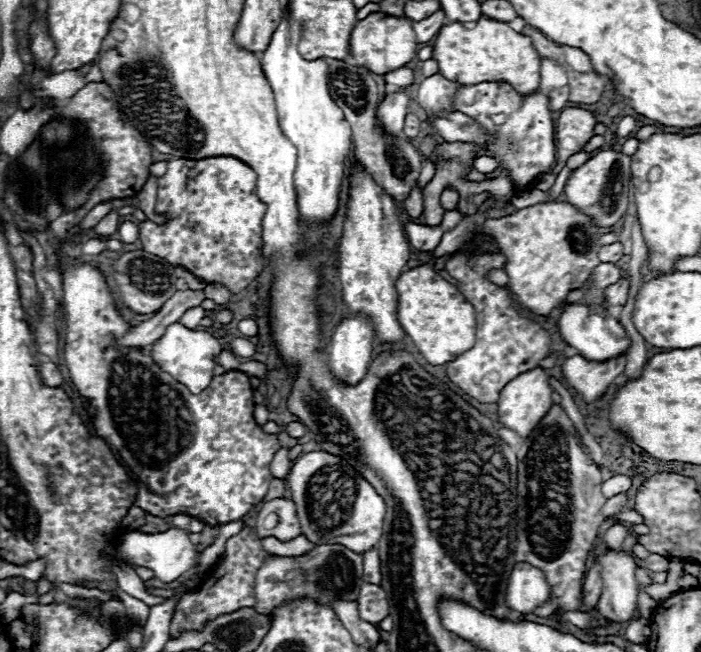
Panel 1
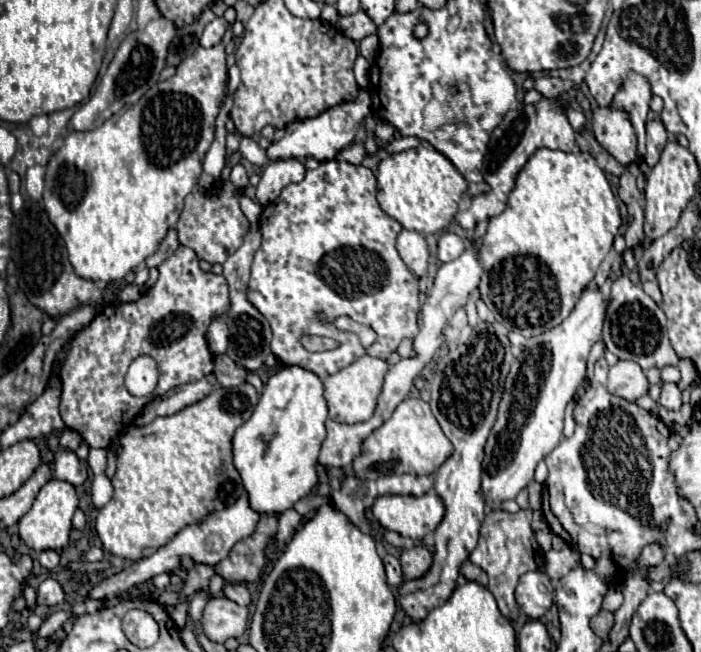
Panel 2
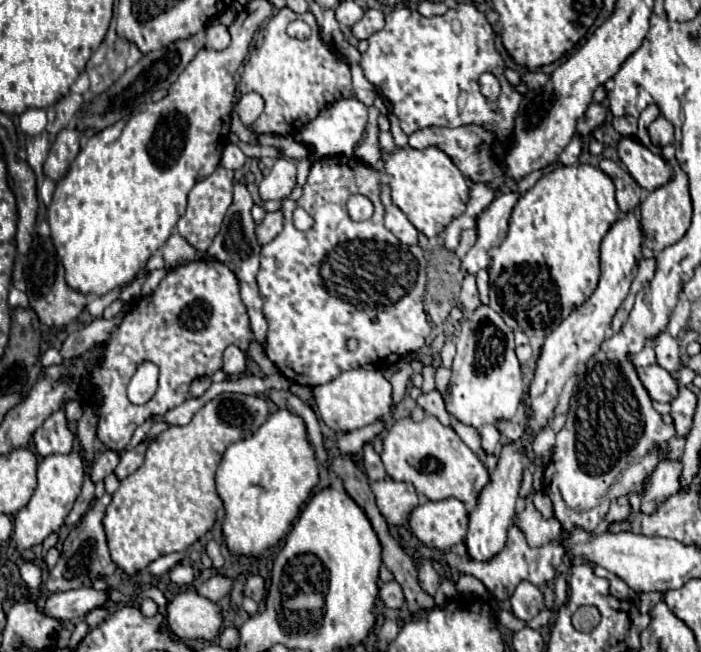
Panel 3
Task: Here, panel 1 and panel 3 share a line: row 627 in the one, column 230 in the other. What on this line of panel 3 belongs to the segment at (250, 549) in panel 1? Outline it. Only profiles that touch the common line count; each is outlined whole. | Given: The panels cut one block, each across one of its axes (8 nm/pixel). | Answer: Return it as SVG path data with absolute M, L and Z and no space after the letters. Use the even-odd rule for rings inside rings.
M222 166L216 168L216 172L204 180L200 180L188 194L188 208L186 214L178 220L176 228L182 238L186 238L196 250L206 252L214 240L214 236L220 232L220 224L224 220L226 210L232 204L232 178L234 172L226 170Z

